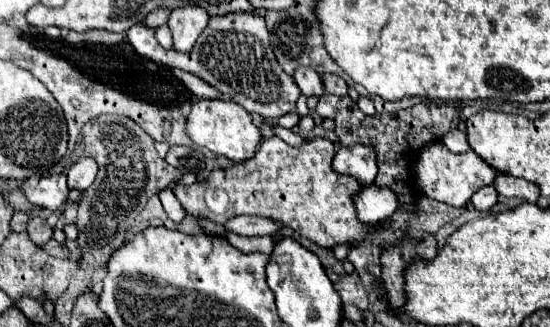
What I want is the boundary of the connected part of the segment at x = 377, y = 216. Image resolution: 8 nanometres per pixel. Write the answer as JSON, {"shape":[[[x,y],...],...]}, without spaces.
{"shape":[[[365,186],[354,197],[354,205],[361,224],[371,226],[389,218],[397,210],[397,198],[389,188]]]}

